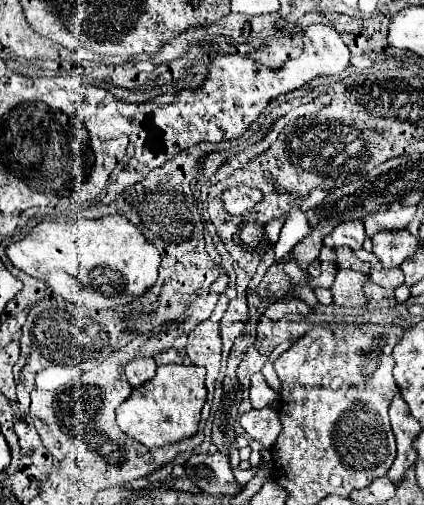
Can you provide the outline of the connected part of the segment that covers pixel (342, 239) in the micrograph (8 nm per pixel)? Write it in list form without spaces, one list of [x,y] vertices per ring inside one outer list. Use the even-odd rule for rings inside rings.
[[[346,221],[340,223],[330,235],[326,235],[324,245],[346,245],[350,249],[362,249],[366,239],[366,229],[362,221]]]

